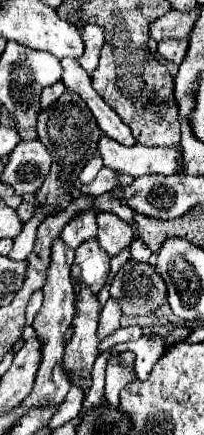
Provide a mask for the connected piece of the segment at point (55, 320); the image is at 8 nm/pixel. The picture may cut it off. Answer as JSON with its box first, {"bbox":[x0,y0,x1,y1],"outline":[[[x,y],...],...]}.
{"bbox":[17,238,75,412],"outline":[[[61,238],[55,240],[53,244],[53,256],[51,256],[51,266],[49,266],[49,278],[45,282],[45,304],[41,308],[41,314],[37,314],[33,328],[37,332],[37,338],[41,340],[41,364],[39,372],[35,378],[33,392],[25,398],[25,404],[17,408],[17,412],[25,412],[25,408],[31,408],[33,404],[61,404],[65,400],[65,394],[71,388],[71,378],[69,372],[65,372],[63,366],[63,356],[65,356],[65,332],[71,326],[75,318],[75,308],[73,308],[73,288],[71,288],[71,278],[69,278],[69,268],[73,264],[75,252],[71,248],[65,248]]]}

